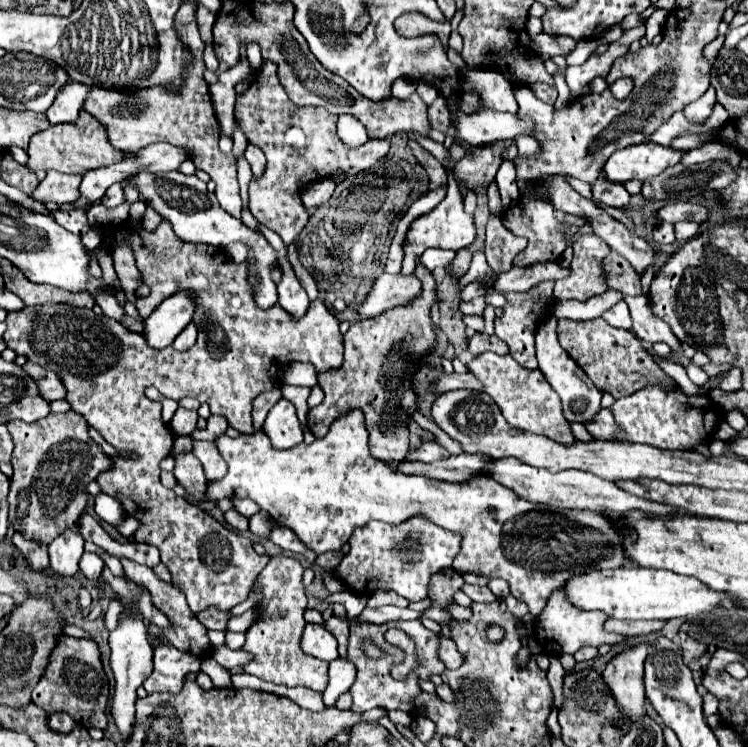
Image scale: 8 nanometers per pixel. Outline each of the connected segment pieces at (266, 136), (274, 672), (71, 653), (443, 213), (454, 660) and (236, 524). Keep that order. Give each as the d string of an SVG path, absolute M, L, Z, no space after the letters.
M263 60L251 86L243 94L237 94L235 118L249 144L259 146L267 158L263 176L259 180L251 178L249 182L251 214L277 232L287 246L299 236L309 220L301 202L301 190L307 184L327 178L337 170L343 170L345 176L353 176L371 168L389 152L389 140L369 140L361 148L347 148L335 132L337 116L321 106L295 106L279 84L277 64L269 60Z
M271 556L269 564L261 570L255 588L263 590L263 604L255 610L263 612L263 618L247 630L245 650L255 658L243 666L247 674L253 674L265 682L285 684L285 686L305 686L315 692L323 692L327 688L327 662L307 656L301 650L301 634L305 628L305 588L303 588L303 566L295 558L287 556Z
M61 636L55 650L49 656L51 666L47 666L47 674L33 688L31 700L47 714L65 712L77 724L85 728L107 728L107 702L109 702L109 680L101 666L101 654L93 640L79 640L71 636Z
M447 170L447 196L425 216L417 218L409 232L407 232L407 238L405 238L405 260L403 260L403 266L401 266L401 274L411 274L415 270L415 260L427 250L427 248L449 248L449 250L461 250L461 248L467 248L475 236L477 236L477 230L475 230L475 220L471 214L467 214L463 210L463 196L459 194L458 184L455 180L453 170Z
M441 632L437 636L439 636L439 660L447 668L459 668L463 664L463 656L459 654L455 642L451 638L447 638L447 636L443 636Z
M231 508L231 510L225 512L225 520L231 524L231 528L235 528L235 530L239 530L239 532L249 530L249 518L241 516L235 508Z

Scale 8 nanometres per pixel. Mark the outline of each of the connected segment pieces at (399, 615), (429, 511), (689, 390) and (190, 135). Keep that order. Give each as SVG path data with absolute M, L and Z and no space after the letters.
M383 606L383 608L365 608L355 620L359 622L371 622L371 624L385 624L391 620L413 620L419 614L409 608L397 608L397 606Z
M353 410L353 414L335 420L327 436L315 440L313 444L301 442L289 450L273 448L269 438L263 432L255 432L247 436L239 434L237 438L229 438L227 434L223 434L215 439L215 443L223 460L229 466L229 472L223 480L209 484L207 496L211 500L251 498L263 510L269 512L273 522L291 528L317 554L329 550L341 550L341 546L347 544L347 540L351 538L353 530L365 526L371 520L397 526L401 522L407 522L409 518L421 516L461 536L461 550L453 560L453 568L457 572L475 572L481 576L497 576L507 580L511 594L519 602L525 602L529 606L533 618L537 618L539 610L543 610L547 596L563 588L569 578L595 572L595 570L613 570L613 568L623 568L633 564L631 558L625 554L621 530L613 524L611 518L603 514L595 514L591 510L567 510L567 508L555 508L553 514L551 506L527 502L519 498L513 490L501 486L491 478L475 478L475 482L451 484L427 476L403 474L391 468L387 462L379 462L371 458L367 450L367 430L363 426L363 412L359 410Z
M653 355L653 358L659 367L676 382L685 394L705 394L705 392L709 392L709 384L705 384L703 388L695 386L695 384L689 380L683 366L669 359L657 357L655 355Z
M183 2L179 12L175 14L175 30L183 46L191 54L191 66L183 72L183 86L179 90L167 90L163 86L151 88L135 88L125 96L113 96L113 90L105 90L99 86L91 86L83 110L87 110L105 130L111 146L115 150L139 150L153 142L167 142L183 148L191 154L191 160L197 170L203 170L217 184L215 196L229 214L235 218L241 216L241 196L237 182L237 160L233 156L225 156L219 152L219 122L213 114L209 86L203 80L203 42L199 36L199 28L195 26L195 2Z

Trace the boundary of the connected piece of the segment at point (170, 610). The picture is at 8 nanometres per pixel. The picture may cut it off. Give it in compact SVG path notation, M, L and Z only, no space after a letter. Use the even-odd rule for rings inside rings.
M121 558L121 564L123 564L125 572L131 574L131 580L133 580L133 582L143 582L143 584L145 584L145 588L147 588L149 594L151 594L153 606L155 606L157 610L161 610L161 612L169 618L169 622L171 622L171 628L159 628L159 626L155 626L155 624L149 624L149 626L147 626L147 634L149 634L151 646L155 646L155 644L159 644L159 642L165 642L165 644L169 644L169 646L175 646L175 648L181 650L181 652L187 652L187 654L193 654L193 656L201 658L201 660L203 660L203 658L209 658L213 648L211 648L211 642L209 642L209 636L207 636L207 628L195 618L195 614L193 614L191 608L187 606L185 594L183 594L179 588L175 588L173 584L169 584L169 582L157 578L157 574L155 574L151 568L147 568L147 566L141 566L141 564L135 564L135 562L131 562L131 560L123 560L123 558Z

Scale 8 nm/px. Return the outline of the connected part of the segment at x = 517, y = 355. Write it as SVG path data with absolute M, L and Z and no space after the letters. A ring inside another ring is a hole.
M543 280L523 294L517 294L517 292L505 294L507 304L503 306L503 316L499 316L495 320L495 334L509 346L511 356L523 368L529 368L529 370L537 368L537 362L535 362L535 332L537 332L537 326L543 322L543 318L551 312L549 308L555 302L553 286L555 286L555 280Z

